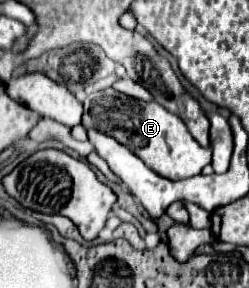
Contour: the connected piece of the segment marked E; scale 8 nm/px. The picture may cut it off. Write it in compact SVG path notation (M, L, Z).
M103 89L87 95L83 101L83 125L99 129L105 135L115 137L131 153L135 153L143 163L165 179L189 179L201 173L205 165L211 163L211 149L201 147L185 123L171 111L163 109L155 101L141 101L127 97L115 89Z

